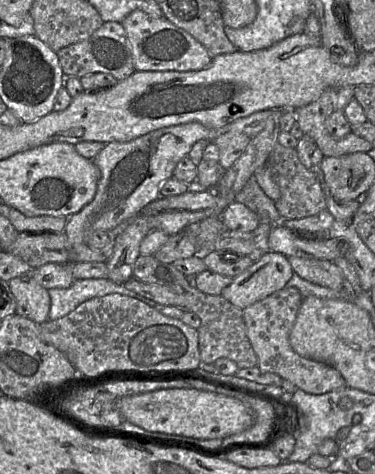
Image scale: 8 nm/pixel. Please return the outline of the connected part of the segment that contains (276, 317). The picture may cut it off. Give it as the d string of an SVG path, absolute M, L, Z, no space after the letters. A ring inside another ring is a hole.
M284 286L267 297L243 309L246 334L258 358L257 367L264 372L279 375L306 393L321 395L347 386L335 368L297 354L290 344L290 333L303 301L296 287Z

